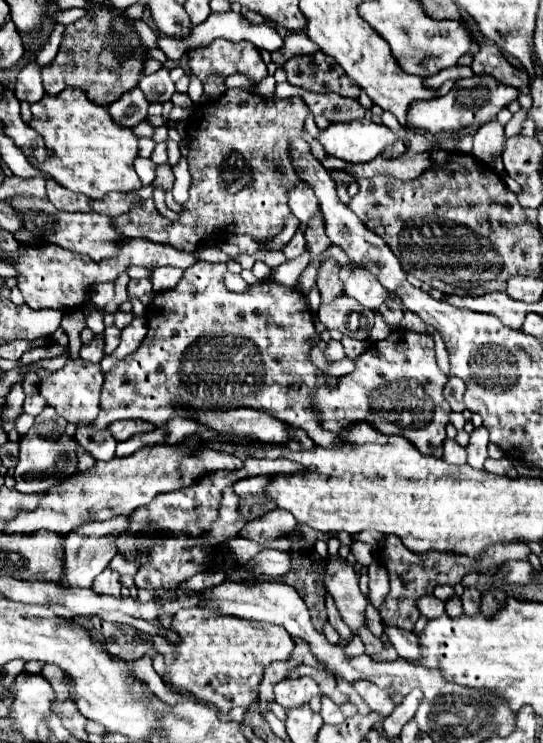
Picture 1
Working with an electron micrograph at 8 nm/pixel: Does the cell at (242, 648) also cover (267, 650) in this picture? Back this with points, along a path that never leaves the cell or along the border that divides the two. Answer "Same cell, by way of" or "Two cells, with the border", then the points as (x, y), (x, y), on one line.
Same cell, by way of (255, 650)

